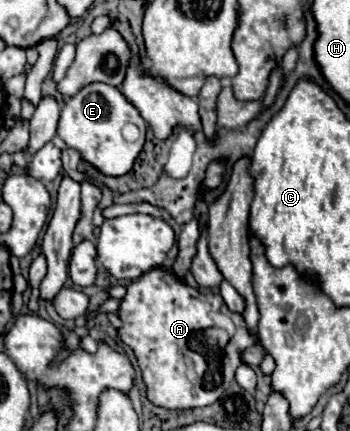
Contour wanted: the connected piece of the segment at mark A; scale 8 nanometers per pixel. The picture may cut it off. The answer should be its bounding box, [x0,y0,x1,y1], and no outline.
[118,269,256,409]

